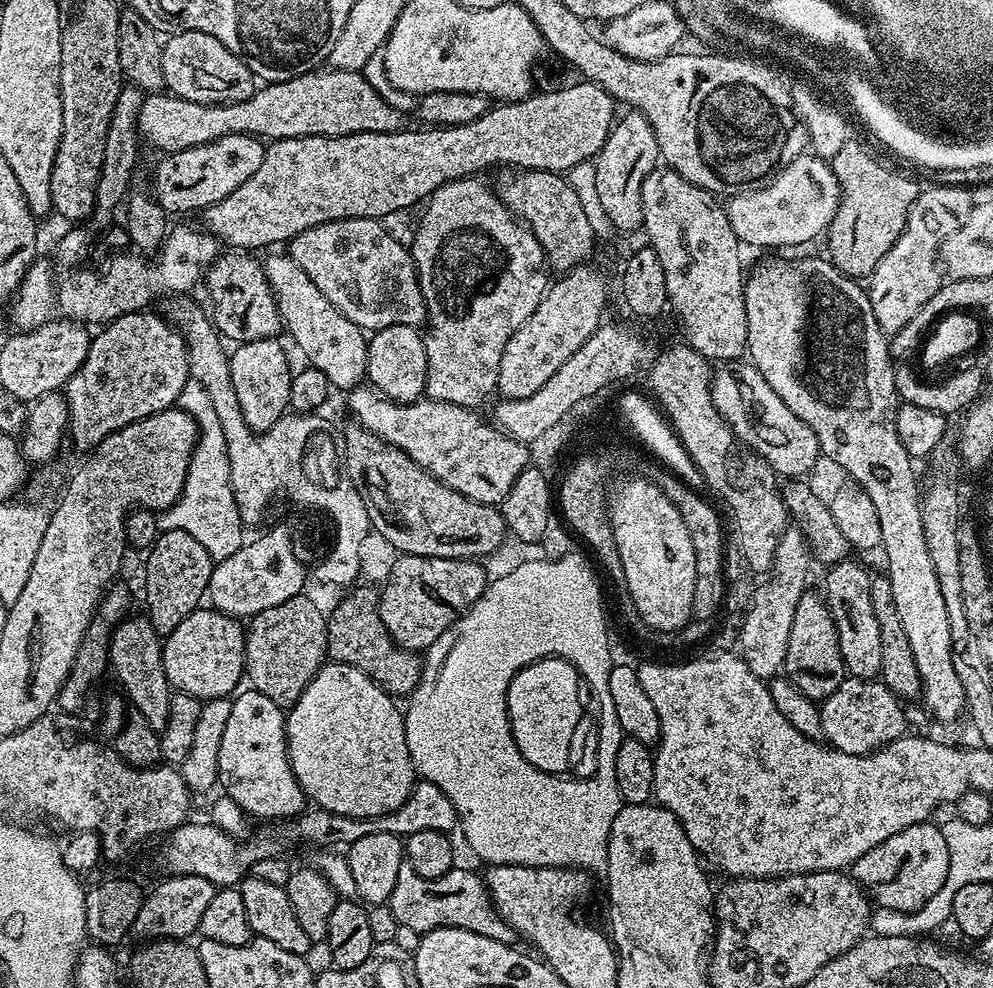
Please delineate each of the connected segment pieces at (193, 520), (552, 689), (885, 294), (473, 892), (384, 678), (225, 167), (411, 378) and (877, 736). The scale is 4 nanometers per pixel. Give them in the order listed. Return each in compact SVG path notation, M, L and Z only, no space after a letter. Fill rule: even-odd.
M188 378L176 404L195 419L196 446L188 460L183 490L171 507L163 509L156 516L156 527L160 532L178 529L190 534L192 538L202 543L214 562L219 562L230 557L246 542L246 535L244 536L243 532L245 531L244 523L241 515L238 514L233 486L230 482L229 455L226 454L222 426L219 425L219 419L215 416L210 394L206 393L202 382L198 382L197 379Z
M535 660L530 670L519 672L508 687L508 721L512 726L522 758L533 764L538 770L549 774L569 771L572 760L572 739L576 728L572 724L540 724L540 696L580 696L582 685L580 673L567 662L545 662Z
M940 184L929 187L918 194L898 242L886 250L882 262L878 262L866 284L874 318L885 334L902 330L902 326L906 326L906 322L910 322L910 318L914 318L930 298L934 298L942 283L938 253L945 240L959 230L961 217L967 218L974 207L974 199L967 187ZM956 212L961 212L961 217L956 217Z
M404 859L398 870L398 882L394 882L394 890L388 899L390 910L401 929L423 934L439 928L461 928L474 934L482 934L486 938L494 938L503 944L515 945L518 933L504 921L498 910L492 905L492 895L488 893L488 885L478 871L454 866L442 878L422 878Z
M374 587L351 589L349 596L344 596L336 604L336 609L327 613L329 661L354 666L362 670L377 684L383 692L393 698L411 697L412 691L418 686L420 675L424 669L424 661L415 652L399 648L390 638L380 613L380 593Z
M230 134L202 146L165 155L156 168L156 192L154 199L165 212L196 212L222 202L226 194L234 194L250 174L262 166L266 144L263 139L246 134Z
M390 325L371 333L368 340L368 371L366 380L377 392L398 404L413 404L425 395L426 350L419 327Z
M845 678L819 705L823 739L831 747L851 756L876 752L905 735L905 705L879 679Z

